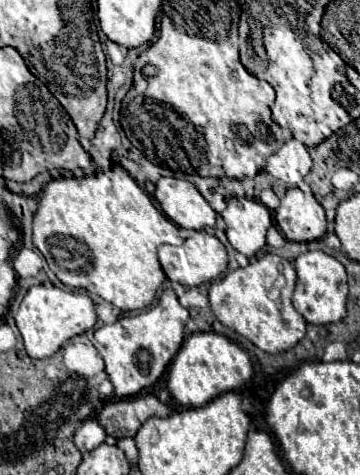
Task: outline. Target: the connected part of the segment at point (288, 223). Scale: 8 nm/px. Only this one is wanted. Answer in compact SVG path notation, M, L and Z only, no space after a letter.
M297 186L287 190L285 198L281 200L281 206L275 210L275 220L277 220L277 226L281 228L281 232L285 234L285 238L293 240L293 242L319 240L325 234L325 230L327 230L327 220L325 220L323 206L315 200L313 194L305 194Z

